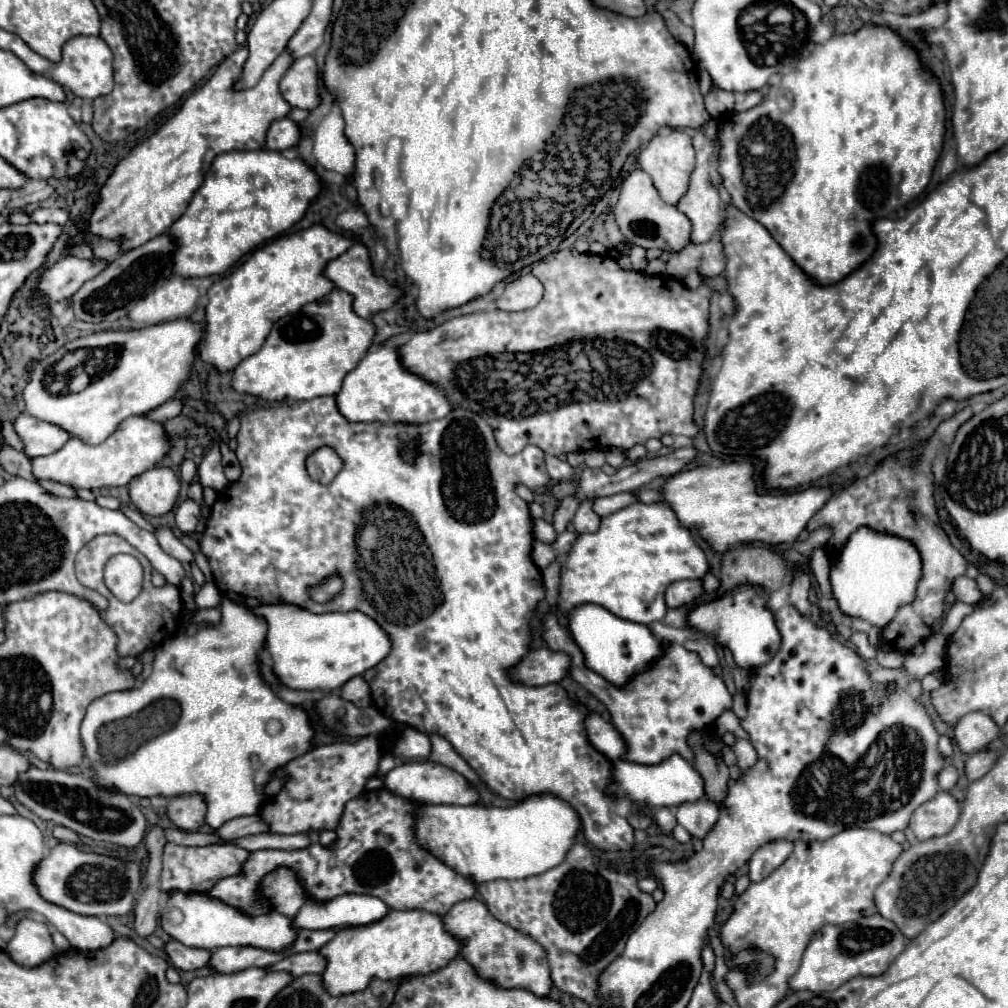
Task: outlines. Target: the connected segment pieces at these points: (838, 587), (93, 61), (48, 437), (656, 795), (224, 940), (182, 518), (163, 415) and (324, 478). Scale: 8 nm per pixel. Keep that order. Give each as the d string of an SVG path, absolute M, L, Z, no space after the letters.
M861 527L851 535L839 559L831 561L831 587L845 615L885 627L895 617L899 605L915 599L915 583L919 581L921 559L915 547L893 535L879 535L869 527Z
M73 37L63 45L61 61L53 63L51 77L63 87L71 89L77 97L95 99L111 91L111 51L99 37Z
M27 413L15 419L15 431L23 439L25 453L29 457L41 457L41 455L55 453L73 437L69 431L61 429L59 425L35 419Z
M677 753L655 765L639 765L633 761L619 759L613 763L613 785L607 793L655 807L677 807L679 803L701 799L705 795L705 781L701 773L693 767L693 763Z
M171 891L167 897L165 911L161 913L163 931L181 941L187 947L199 947L215 951L225 945L253 945L269 951L287 949L295 941L295 927L289 917L277 911L267 911L261 915L247 915L237 907L231 907L205 893L181 893Z
M187 499L187 501L183 501L179 507L177 507L177 511L175 511L175 525L177 525L177 529L181 531L181 533L193 533L195 531L195 525L197 525L197 521L199 521L199 515L201 515L201 507L199 507L199 503L195 503L195 501L191 501L191 499Z
M171 399L167 405L161 405L159 409L155 409L155 411L151 411L151 413L147 413L147 417L149 417L149 419L155 419L155 421L165 423L165 421L169 421L169 419L179 417L179 415L181 415L181 411L183 411L183 401L181 401L181 399Z
M321 447L307 459L307 471L311 479L321 485L329 485L341 471L341 467L343 461L339 459L339 455L335 455L335 451L331 451L331 447Z

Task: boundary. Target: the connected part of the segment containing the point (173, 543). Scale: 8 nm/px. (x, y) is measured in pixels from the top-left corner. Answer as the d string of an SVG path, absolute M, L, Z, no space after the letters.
M163 525L155 527L155 537L157 537L161 549L163 549L167 555L171 555L171 557L175 557L175 559L179 559L179 561L183 561L183 563L185 563L185 561L187 561L187 563L193 561L193 553L177 539L177 535L175 535L169 527L163 527Z

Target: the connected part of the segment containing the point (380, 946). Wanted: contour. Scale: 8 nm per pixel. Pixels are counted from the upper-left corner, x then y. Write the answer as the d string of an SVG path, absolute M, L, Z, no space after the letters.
M391 909L383 919L375 923L363 927L345 927L337 931L335 939L319 949L319 953L327 959L323 983L327 983L327 991L331 991L331 995L363 991L371 977L407 979L411 975L427 975L431 971L437 971L455 959L461 949L463 941L445 931L441 915L423 909Z

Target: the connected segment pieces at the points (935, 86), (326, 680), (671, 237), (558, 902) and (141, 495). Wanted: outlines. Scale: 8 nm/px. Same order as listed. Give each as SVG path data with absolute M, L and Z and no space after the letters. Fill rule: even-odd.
M863 25L859 31L855 33L843 33L843 35L833 35L829 41L819 43L813 46L813 53L808 53L803 57L803 53L797 53L789 59L785 59L783 63L779 61L776 65L783 65L779 73L771 75L767 85L770 85L776 78L781 79L781 87L785 89L793 89L793 107L787 113L781 113L775 101L775 95L765 95L765 99L743 113L731 113L727 115L727 119L723 119L721 129L719 129L719 143L721 143L721 153L719 153L719 173L723 175L723 185L725 189L731 193L733 197L733 205L743 211L745 215L753 217L755 221L759 221L769 233L771 237L783 247L783 251L797 263L801 265L801 269L813 277L817 283L821 285L831 285L837 283L839 279L847 277L851 271L855 271L861 263L865 263L875 247L877 247L877 239L871 231L871 223L879 217L887 217L889 213L893 213L899 205L905 205L907 201L915 199L929 183L931 179L931 171L935 167L935 161L941 153L943 147L943 137L945 137L945 105L943 105L943 91L941 91L941 83L939 79L921 65L919 53L909 47L903 37L885 27L885 25ZM917 145L923 145L923 151L915 151Z
M277 603L255 609L269 623L267 649L275 663L275 675L289 689L333 691L351 677L365 673L383 661L391 651L389 635L365 613L323 613L315 615L295 605Z
M635 169L633 173L629 173L627 179L621 183L619 201L613 209L613 215L615 215L615 223L621 229L623 237L643 249L659 249L659 251L679 253L689 245L691 221L677 207L667 205L659 197L651 177L641 169Z
M575 843L565 861L541 875L507 881L495 879L477 885L489 911L503 923L531 935L547 951L551 979L557 989L599 1007L599 975L615 961L629 935L655 909L651 895L639 891L635 873L619 873L599 863L585 843Z
M169 467L149 469L129 483L131 503L145 515L159 517L173 509L179 495L179 479Z

